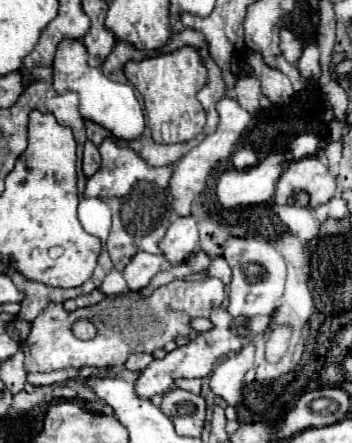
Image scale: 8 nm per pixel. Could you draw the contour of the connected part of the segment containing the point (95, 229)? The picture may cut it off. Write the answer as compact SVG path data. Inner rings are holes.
M79 211L79 221L87 233L97 235L105 245L111 227L111 211Z

